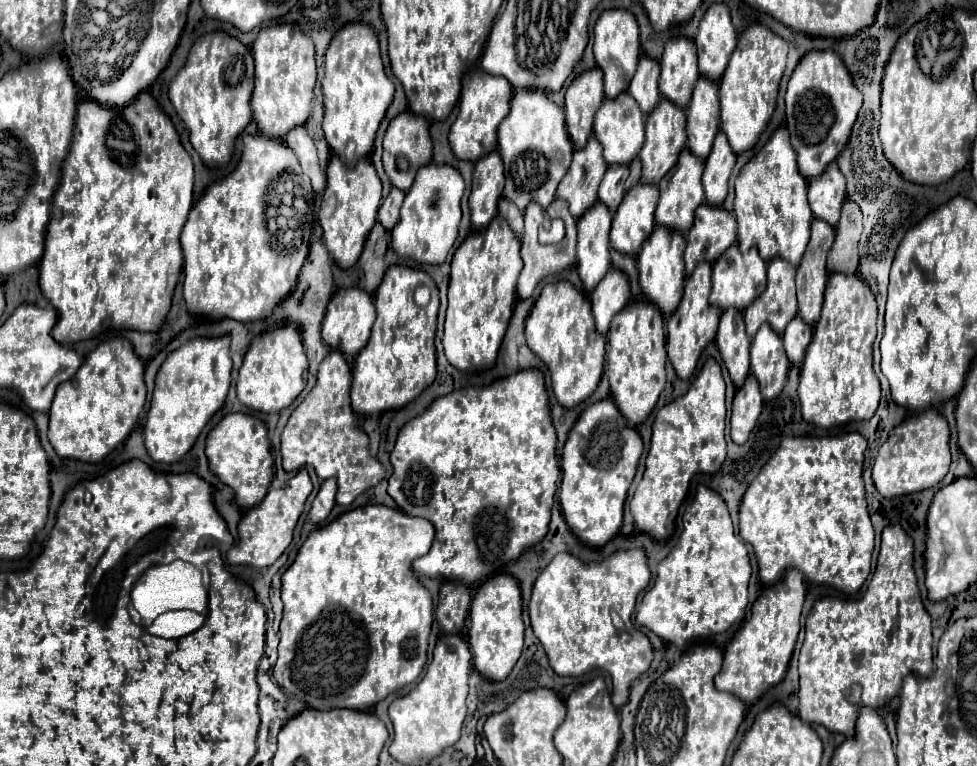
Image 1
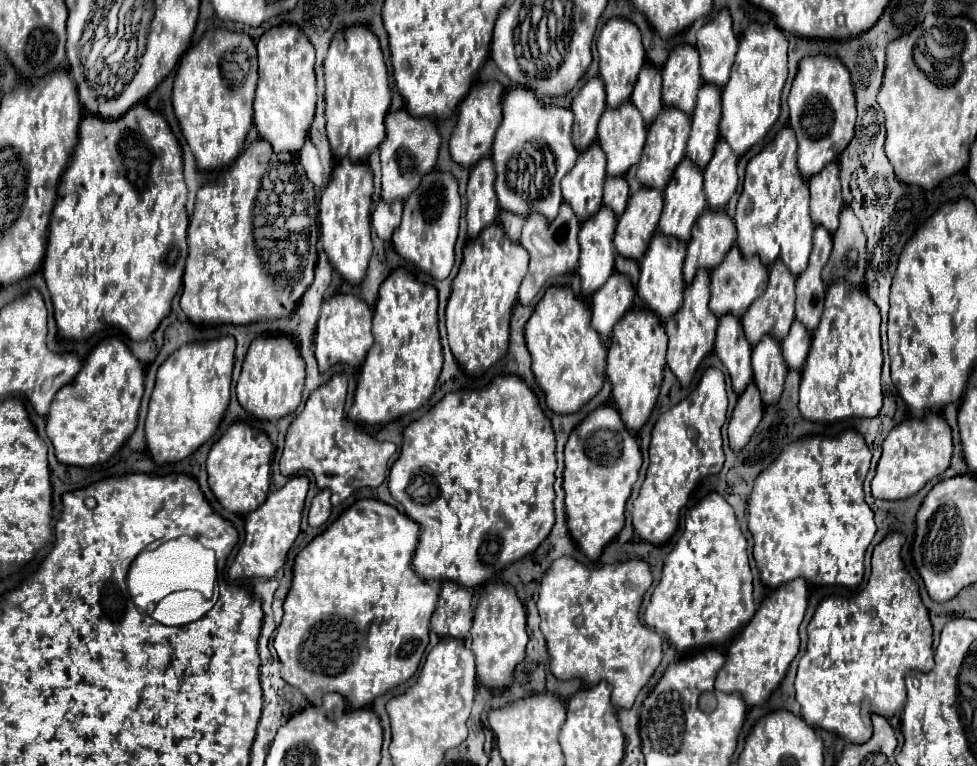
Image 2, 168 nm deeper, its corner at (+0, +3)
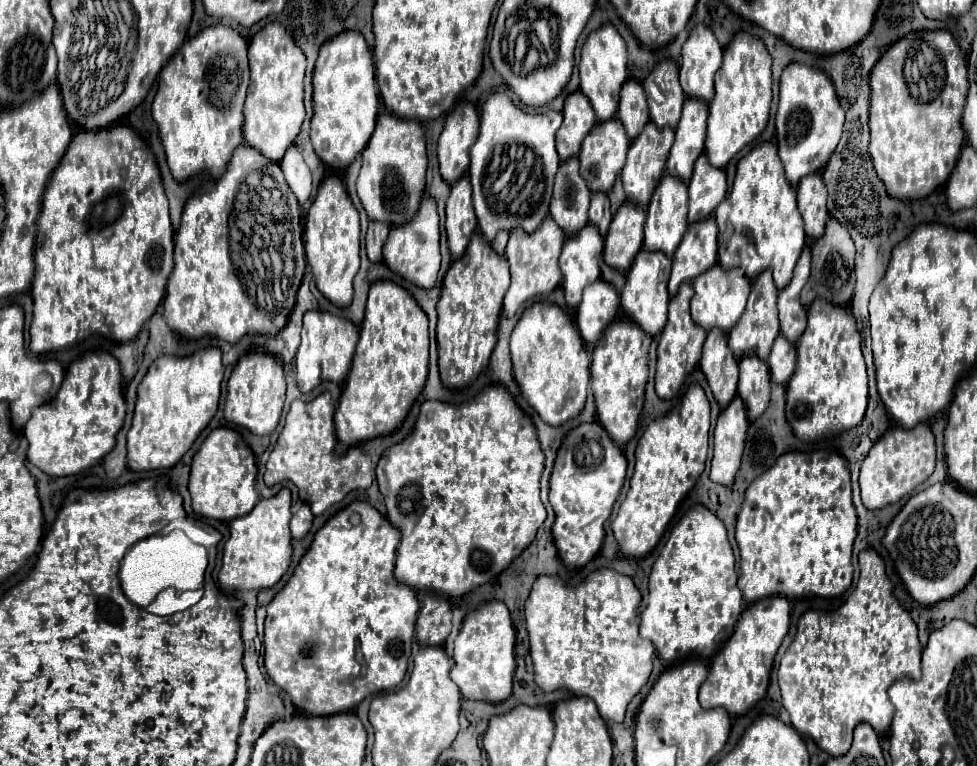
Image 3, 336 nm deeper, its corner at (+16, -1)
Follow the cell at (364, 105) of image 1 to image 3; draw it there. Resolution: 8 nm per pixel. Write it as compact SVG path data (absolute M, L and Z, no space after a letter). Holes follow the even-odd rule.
M344 31L320 47L314 69L314 117L310 139L316 155L334 169L348 167L368 145L378 117L374 55L358 31Z

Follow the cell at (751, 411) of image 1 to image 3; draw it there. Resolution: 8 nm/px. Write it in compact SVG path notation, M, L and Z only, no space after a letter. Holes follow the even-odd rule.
M734 397L732 403L720 413L714 429L714 457L710 479L718 485L730 487L740 469L740 459L744 453L748 431L748 417L740 397Z

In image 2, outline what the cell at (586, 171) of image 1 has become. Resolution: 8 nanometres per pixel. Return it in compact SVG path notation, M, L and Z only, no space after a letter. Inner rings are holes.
M592 143L578 155L574 169L562 179L562 197L580 221L592 217L602 207L604 179L606 155L598 143Z

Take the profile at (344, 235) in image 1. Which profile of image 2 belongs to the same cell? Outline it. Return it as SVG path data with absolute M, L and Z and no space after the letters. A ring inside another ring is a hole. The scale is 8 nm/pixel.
M340 159L332 171L328 187L320 195L318 221L324 251L328 253L334 269L354 285L364 279L372 255L372 241L370 241L372 193L374 193L372 169L364 163L352 163L348 159Z

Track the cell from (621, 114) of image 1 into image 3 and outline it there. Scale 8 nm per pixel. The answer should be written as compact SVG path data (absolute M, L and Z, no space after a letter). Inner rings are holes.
M618 119L596 123L596 127L584 139L582 151L578 155L578 159L580 159L580 175L588 183L590 191L604 191L604 193L608 193L612 189L616 177L620 175L620 171L622 171L622 167L626 163L628 147L630 147L630 139L626 137L626 131L624 131L624 127L620 125Z

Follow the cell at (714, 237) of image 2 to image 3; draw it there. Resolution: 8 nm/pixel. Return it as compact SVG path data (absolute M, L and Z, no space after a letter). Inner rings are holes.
M712 217L688 225L688 231L672 257L672 277L668 283L672 297L684 281L692 281L696 275L716 265L716 235L718 227Z

